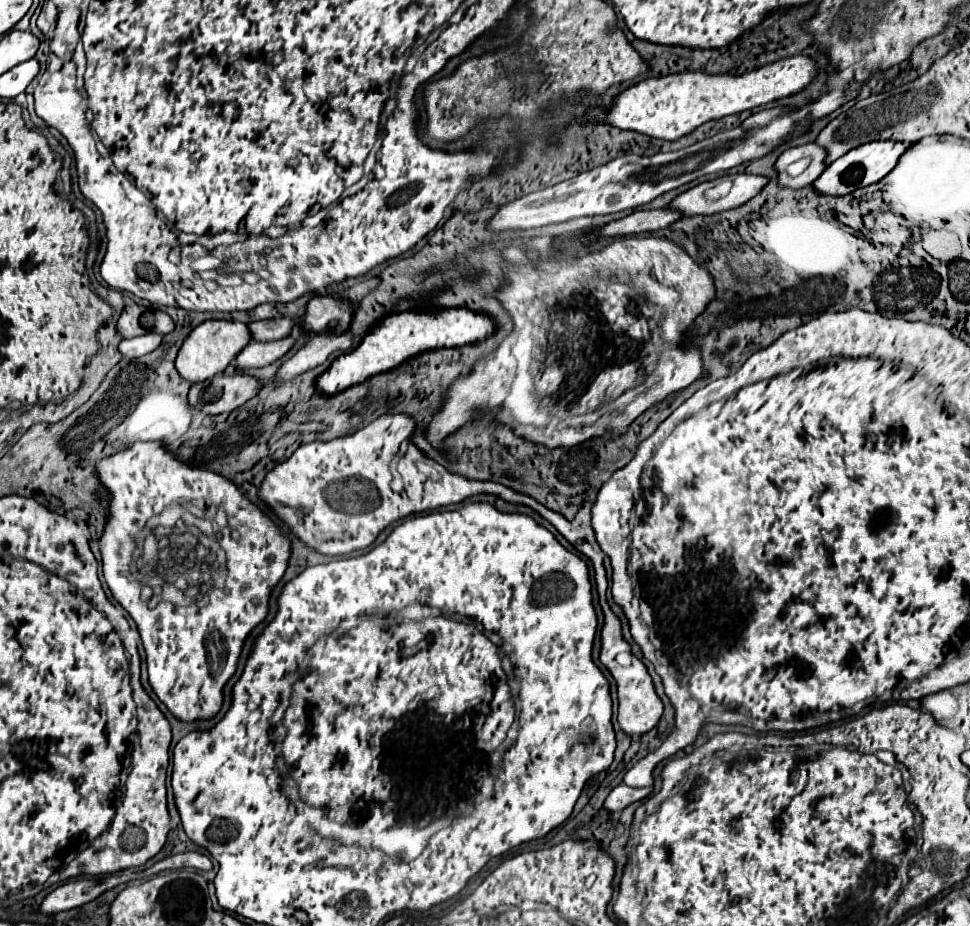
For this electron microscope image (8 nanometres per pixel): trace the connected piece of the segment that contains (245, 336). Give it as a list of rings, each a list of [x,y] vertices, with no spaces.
[[[205,321],[199,327],[195,327],[189,337],[183,341],[179,355],[177,355],[177,371],[191,383],[205,381],[207,377],[213,377],[215,373],[221,373],[237,355],[239,351],[251,341],[251,331],[245,323],[239,321]]]

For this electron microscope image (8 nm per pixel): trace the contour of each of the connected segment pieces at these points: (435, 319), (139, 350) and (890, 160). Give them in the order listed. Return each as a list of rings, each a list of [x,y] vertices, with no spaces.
[[[439,309],[439,311],[427,311],[427,313],[415,313],[415,311],[403,311],[395,313],[391,317],[385,317],[353,351],[347,355],[341,355],[333,361],[329,371],[325,371],[317,379],[317,389],[323,395],[335,395],[339,391],[345,391],[351,385],[357,385],[373,375],[379,375],[383,371],[389,371],[391,367],[397,367],[403,363],[403,359],[409,359],[411,355],[419,355],[429,349],[441,349],[441,347],[461,347],[471,345],[487,335],[491,335],[495,329],[493,321],[485,313],[475,313],[469,309]]]
[[[147,333],[143,337],[123,339],[119,343],[119,351],[123,353],[123,357],[141,357],[141,355],[155,351],[161,345],[161,339],[163,339],[163,335],[159,335],[159,333]]]
[[[871,141],[865,143],[863,147],[855,147],[851,149],[847,155],[839,157],[837,161],[833,161],[827,171],[823,171],[823,175],[813,183],[815,191],[823,193],[823,195],[847,195],[853,193],[859,187],[867,187],[873,185],[877,181],[881,181],[887,173],[893,171],[893,167],[897,165],[899,157],[909,149],[909,143],[901,143],[901,141]]]

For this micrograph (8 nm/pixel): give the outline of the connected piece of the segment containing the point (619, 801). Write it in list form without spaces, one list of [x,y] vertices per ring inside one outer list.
[[[625,783],[617,785],[609,797],[605,799],[605,807],[609,811],[621,811],[623,807],[635,803],[635,801],[641,801],[645,797],[649,797],[649,793],[653,791],[653,787],[643,787],[643,789],[635,789],[635,787],[627,787]]]

